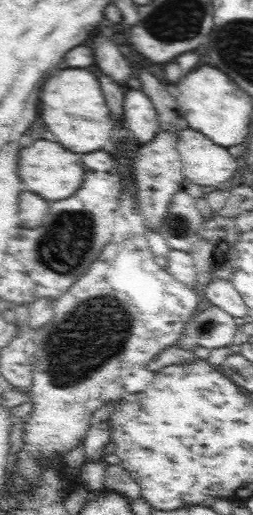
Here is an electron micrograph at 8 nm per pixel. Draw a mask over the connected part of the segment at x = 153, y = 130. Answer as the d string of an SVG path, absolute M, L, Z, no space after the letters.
M125 91L125 121L141 146L155 141L161 133L156 110L143 91Z

